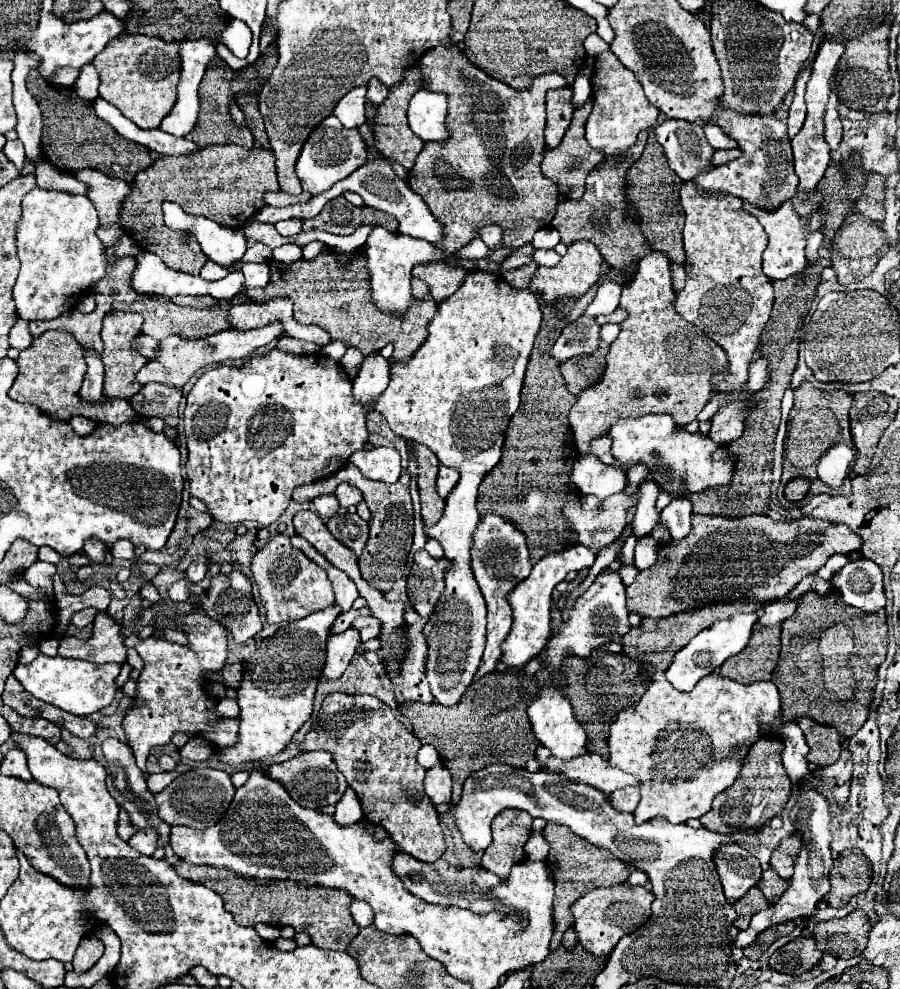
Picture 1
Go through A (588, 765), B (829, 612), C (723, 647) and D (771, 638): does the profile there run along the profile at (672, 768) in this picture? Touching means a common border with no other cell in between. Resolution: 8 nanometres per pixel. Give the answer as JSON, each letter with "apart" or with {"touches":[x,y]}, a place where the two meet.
{"A":{"touches":[625,771]},"B":{"touches":[780,704]},"C":{"touches":[688,690]},"D":{"touches":[741,682]}}

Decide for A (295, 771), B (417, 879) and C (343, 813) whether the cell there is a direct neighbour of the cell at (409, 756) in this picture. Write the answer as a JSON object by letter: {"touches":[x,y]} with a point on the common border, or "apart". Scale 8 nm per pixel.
{"A":{"touches":[333,760]},"B":{"touches":[420,860]},"C":{"touches":[358,799]}}

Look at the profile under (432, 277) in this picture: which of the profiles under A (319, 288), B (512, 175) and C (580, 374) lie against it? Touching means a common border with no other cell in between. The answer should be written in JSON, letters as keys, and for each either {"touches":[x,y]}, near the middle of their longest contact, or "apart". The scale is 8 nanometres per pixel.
{"A":{"touches":[434,298]},"B":{"touches":[457,266]},"C":"apart"}

